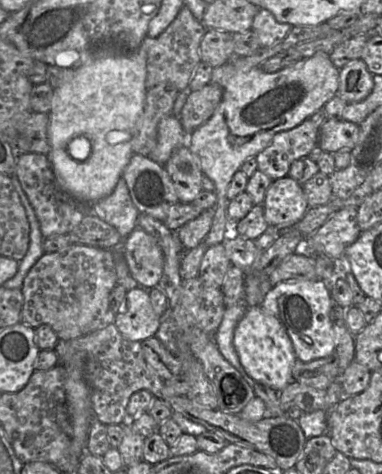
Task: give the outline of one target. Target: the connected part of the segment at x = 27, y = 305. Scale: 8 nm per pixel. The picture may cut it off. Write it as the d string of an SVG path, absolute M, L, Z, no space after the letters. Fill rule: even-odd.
M76 244L65 252L44 253L28 271L20 289L23 295L20 322L33 329L46 324L60 340L80 338L113 324L116 314L109 308L109 295L116 284L114 250Z

